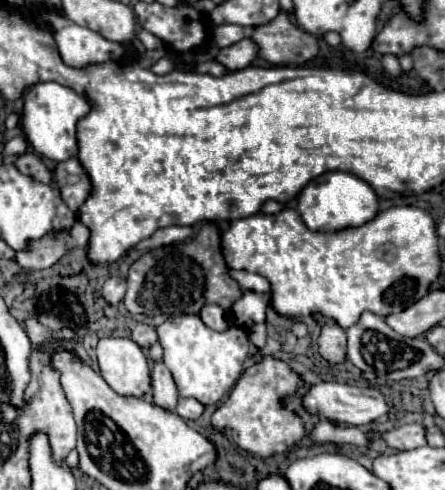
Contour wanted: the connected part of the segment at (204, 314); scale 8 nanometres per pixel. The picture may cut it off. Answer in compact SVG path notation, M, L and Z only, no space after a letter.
M204 306L200 312L200 318L208 328L212 328L216 332L224 332L230 326L226 310L222 310L220 306Z

